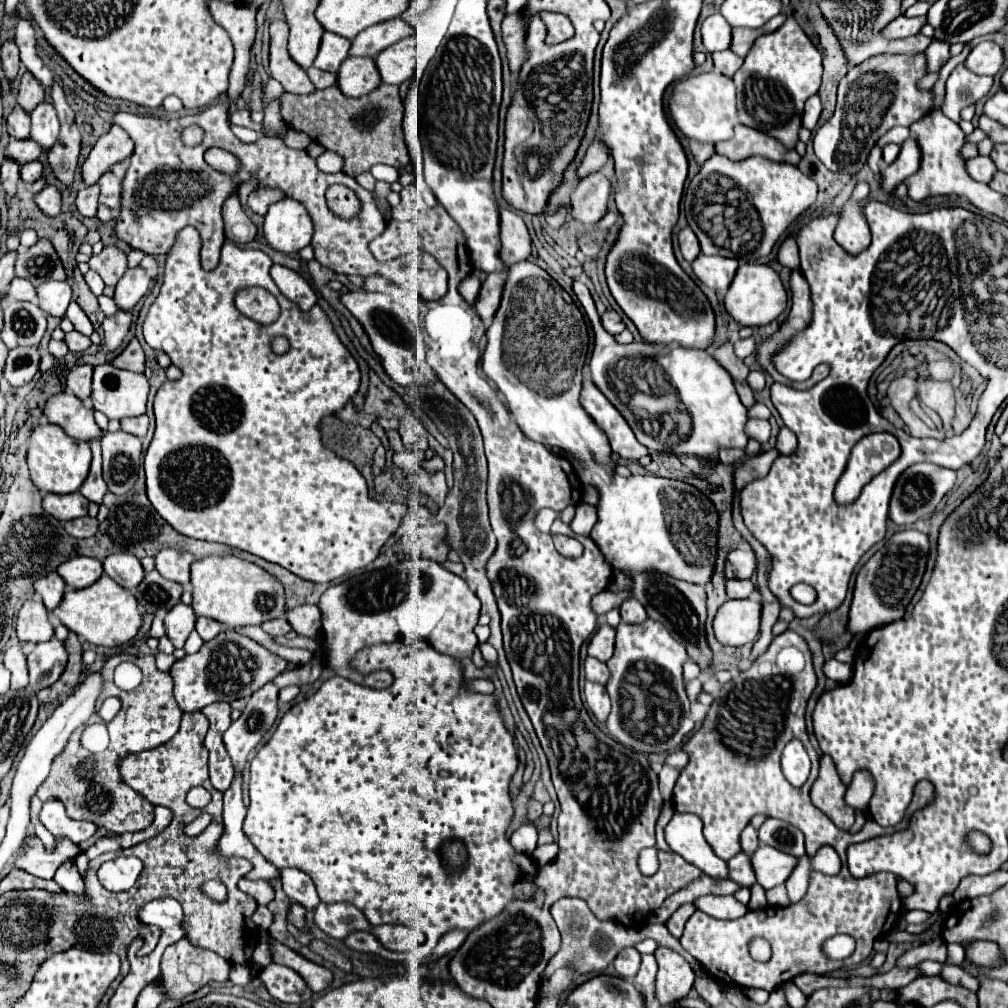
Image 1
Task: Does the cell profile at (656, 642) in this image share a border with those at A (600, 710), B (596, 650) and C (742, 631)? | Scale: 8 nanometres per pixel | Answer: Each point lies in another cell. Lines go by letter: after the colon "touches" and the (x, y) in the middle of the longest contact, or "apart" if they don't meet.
A: touches (610, 702)
B: touches (613, 647)
C: apart

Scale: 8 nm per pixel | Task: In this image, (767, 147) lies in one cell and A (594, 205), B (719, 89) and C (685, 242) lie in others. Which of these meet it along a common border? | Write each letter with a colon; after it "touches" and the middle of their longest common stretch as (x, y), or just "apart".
A: apart
B: touches (730, 138)
C: apart

